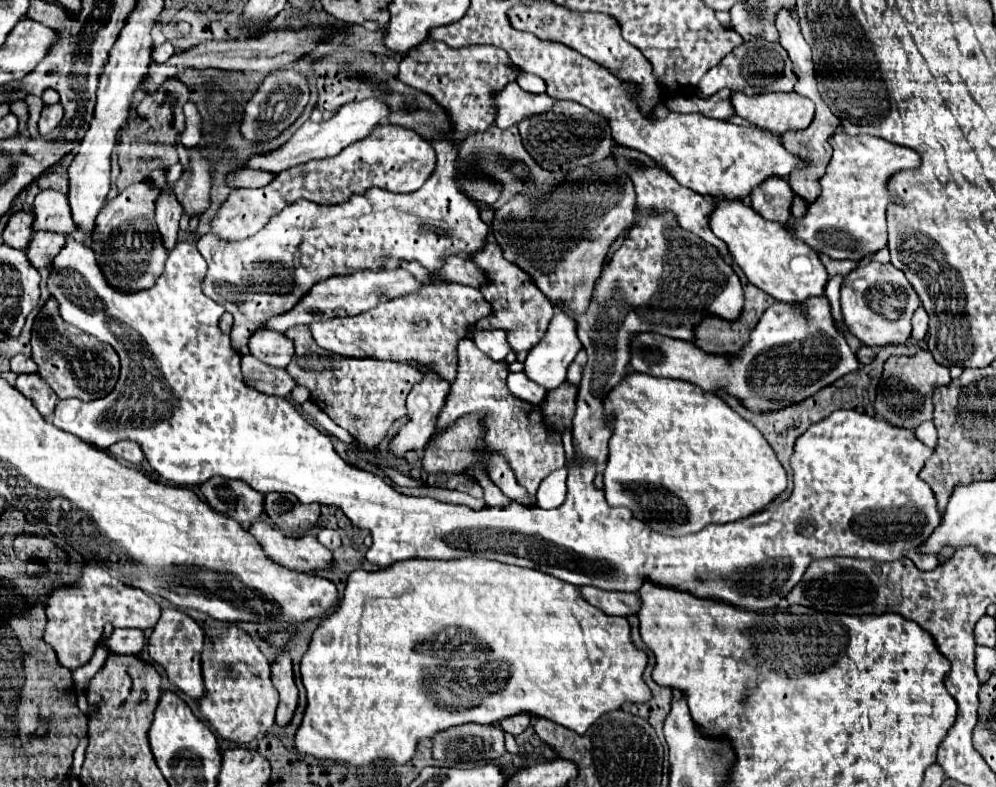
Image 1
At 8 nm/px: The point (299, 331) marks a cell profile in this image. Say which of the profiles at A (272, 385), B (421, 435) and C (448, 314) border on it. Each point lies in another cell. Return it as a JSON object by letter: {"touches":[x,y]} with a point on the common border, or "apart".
{"A":{"touches":[291,375]},"B":{"touches":[409,392]},"C":{"touches":[361,357]}}

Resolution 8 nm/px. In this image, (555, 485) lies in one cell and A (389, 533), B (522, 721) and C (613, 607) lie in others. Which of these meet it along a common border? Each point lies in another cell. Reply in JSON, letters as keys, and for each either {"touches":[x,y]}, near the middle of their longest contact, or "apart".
{"A":{"touches":[565,495]},"B":"apart","C":"apart"}

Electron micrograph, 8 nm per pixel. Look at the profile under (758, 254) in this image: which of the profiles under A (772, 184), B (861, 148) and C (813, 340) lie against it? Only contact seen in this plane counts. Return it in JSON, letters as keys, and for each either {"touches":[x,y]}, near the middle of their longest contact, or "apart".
{"A":{"touches":[767,219]},"B":{"touches":[803,241]},"C":{"touches":[787,303]}}

